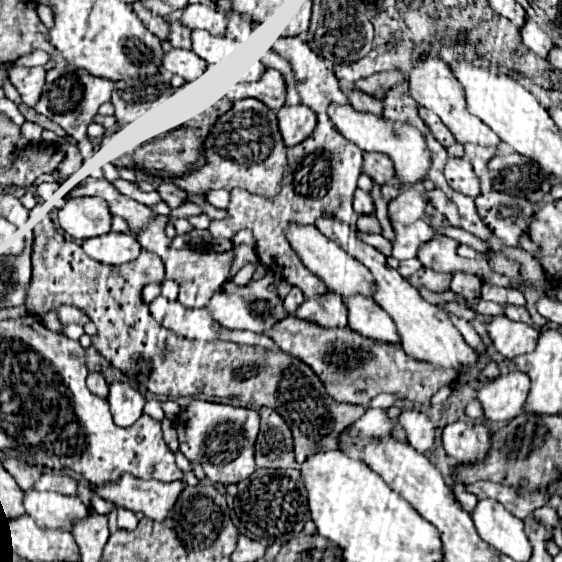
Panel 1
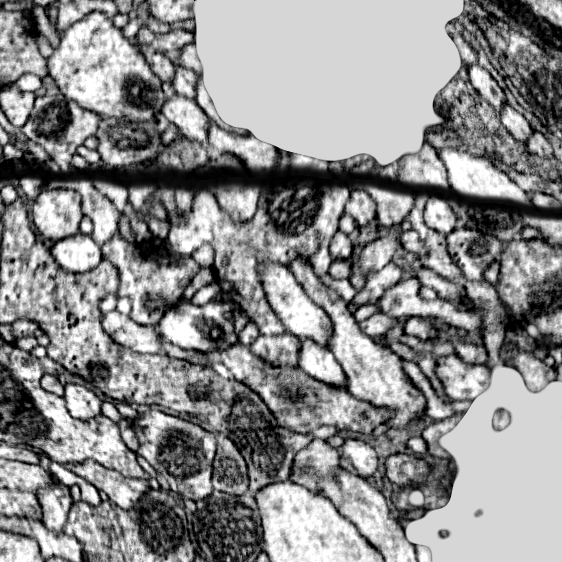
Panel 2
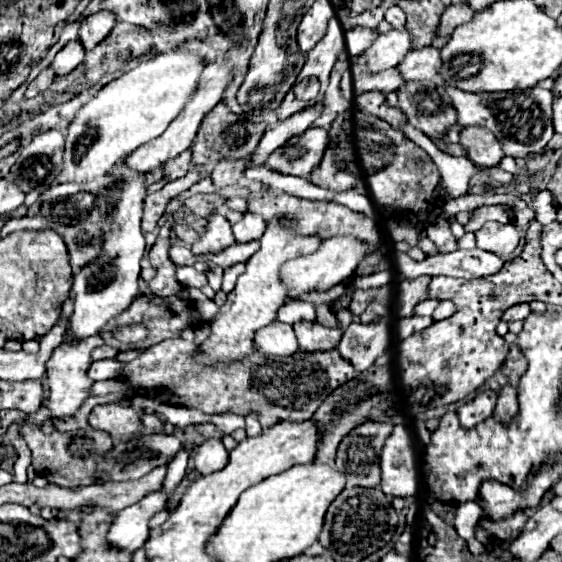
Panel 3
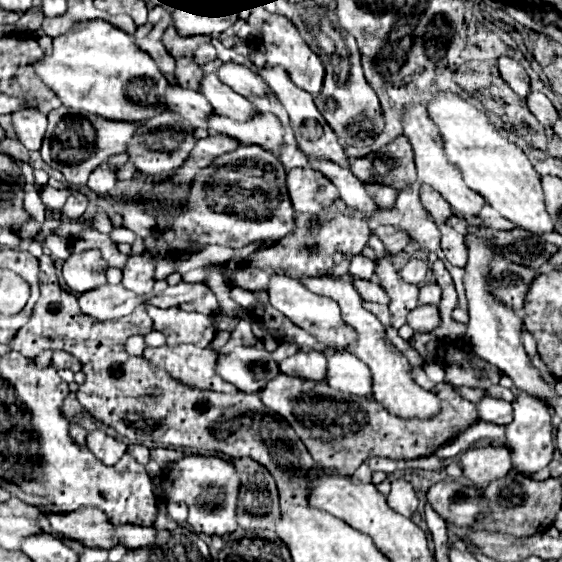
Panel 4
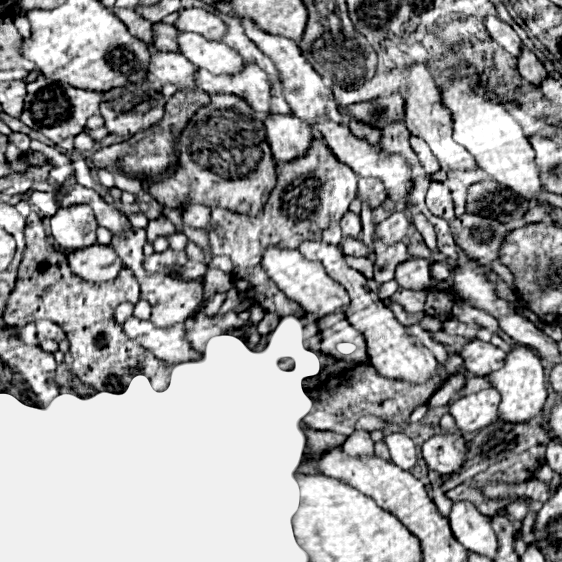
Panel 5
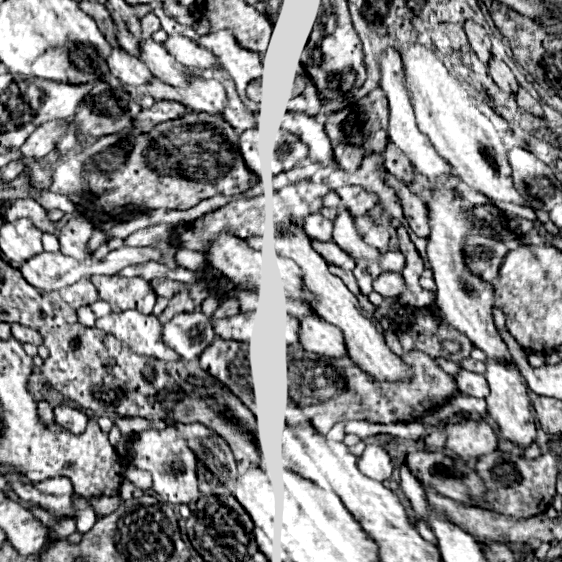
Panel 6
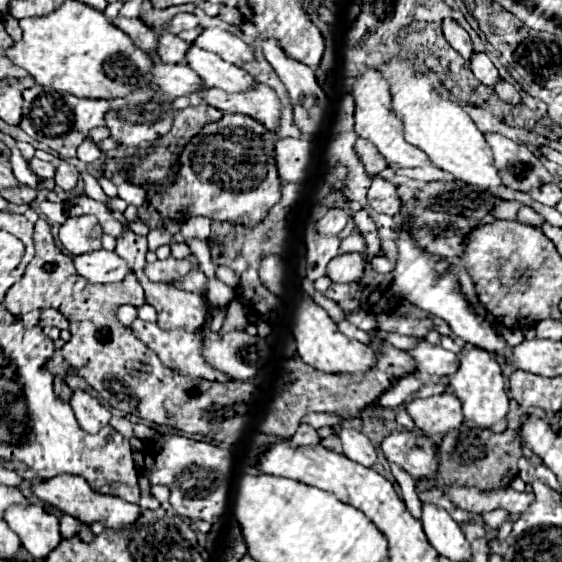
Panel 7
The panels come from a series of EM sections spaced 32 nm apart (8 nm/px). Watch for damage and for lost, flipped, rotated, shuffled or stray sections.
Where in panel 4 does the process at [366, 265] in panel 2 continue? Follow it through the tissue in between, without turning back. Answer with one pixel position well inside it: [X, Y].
[414, 273]

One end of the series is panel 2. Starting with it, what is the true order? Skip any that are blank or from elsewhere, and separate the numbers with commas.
2, 1, 5, 7, 4, 6, 3

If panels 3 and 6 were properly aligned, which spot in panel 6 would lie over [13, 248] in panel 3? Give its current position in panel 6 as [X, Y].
[556, 262]

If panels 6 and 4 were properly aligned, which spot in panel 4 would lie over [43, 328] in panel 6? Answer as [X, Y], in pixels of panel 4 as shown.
[84, 355]

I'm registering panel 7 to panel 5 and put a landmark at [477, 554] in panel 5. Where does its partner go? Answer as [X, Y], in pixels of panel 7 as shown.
[452, 561]

